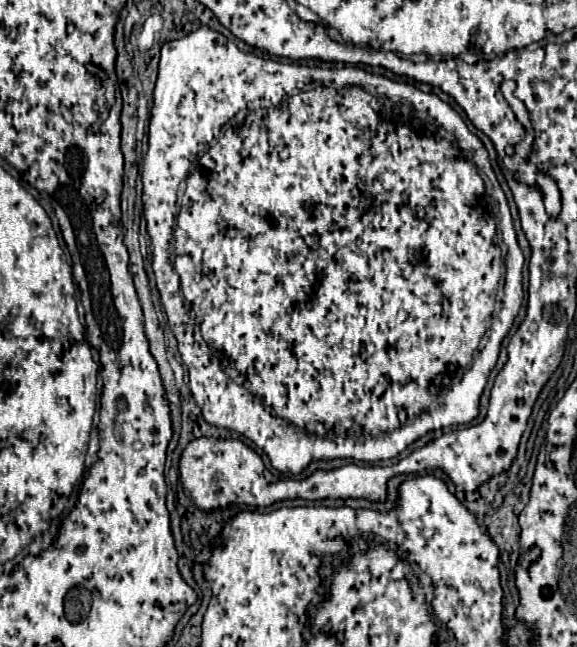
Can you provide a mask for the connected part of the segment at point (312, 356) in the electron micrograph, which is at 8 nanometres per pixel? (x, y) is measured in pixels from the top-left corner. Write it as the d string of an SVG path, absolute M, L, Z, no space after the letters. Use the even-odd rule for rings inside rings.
M201 26L201 28L199 28L199 30L195 30L195 32L191 32L191 34L187 34L187 36L183 36L183 38L179 38L179 40L171 40L171 42L165 42L165 46L163 46L163 48L161 48L161 62L159 62L159 76L157 76L157 84L155 84L155 102L153 102L153 110L151 110L151 122L149 122L149 132L148 132L148 148L147 148L147 156L145 156L145 160L143 160L143 162L142 162L142 165L141 165L141 180L142 180L142 182L143 182L143 191L142 191L142 202L143 202L143 212L145 212L145 220L147 220L147 234L149 234L149 238L150 238L150 243L151 243L151 252L153 252L153 272L155 272L155 280L157 280L157 290L159 290L159 294L161 294L161 304L163 304L163 308L165 308L165 314L167 314L167 320L169 320L169 326L171 326L171 330L173 330L173 334L175 334L175 338L177 338L177 342L179 342L179 352L181 352L181 358L183 358L183 364L185 364L185 368L187 368L187 370L189 370L189 388L191 388L191 394L193 394L193 398L195 398L195 402L197 402L197 406L199 406L199 408L201 408L201 412L203 412L203 418L205 418L205 420L207 420L207 422L209 422L209 424L211 424L211 426L217 426L217 428L227 428L227 430L231 430L231 432L237 432L237 434L243 434L243 436L245 436L245 438L249 438L249 440L253 440L253 442L255 442L255 444L257 444L257 446L259 446L259 448L261 448L261 450L265 450L265 454L267 454L267 456L269 456L269 460L271 460L271 466L273 466L273 468L277 468L277 470L281 470L281 472L289 472L289 474L301 474L301 472L303 472L303 470L305 470L305 468L307 468L307 466L309 466L309 464L311 464L311 462L313 462L313 460L333 460L333 458L355 458L355 460L367 460L367 462L375 462L375 460L387 460L387 458L393 458L393 456L397 456L397 454L401 454L401 452L403 452L403 450L405 450L405 448L407 448L407 446L409 446L409 444L411 444L411 442L415 442L415 440L417 440L417 438L421 438L421 436L425 436L425 434L427 434L427 432L431 432L431 430L437 430L437 429L442 429L442 428L444 428L444 427L449 427L449 426L457 426L457 424L469 424L469 422L471 422L471 420L475 420L475 418L477 418L477 416L479 416L479 398L481 398L481 394L483 394L483 390L485 390L485 386L487 386L487 376L489 376L489 372L491 372L491 370L493 370L493 368L495 368L495 364L497 364L497 358L499 358L499 350L501 350L501 342L503 342L503 338L505 338L505 336L507 336L507 332L509 332L509 328L511 328L511 324L513 324L513 320L515 320L515 314L517 314L517 312L519 312L519 308L521 308L521 302L523 302L523 297L524 297L524 292L523 292L523 278L521 278L521 270L523 270L523 265L524 265L524 261L525 261L525 259L524 259L524 255L523 255L523 252L521 252L521 248L519 248L519 244L518 244L518 241L517 241L517 236L516 236L516 231L515 231L515 229L514 229L514 224L513 224L513 218L512 218L512 216L511 216L511 212L509 212L509 206L507 206L507 198L505 198L505 192L503 192L503 190L501 190L501 186L499 186L499 182L497 182L497 178L495 178L495 172L493 172L493 168L491 168L491 162L489 162L489 154L487 154L487 150L485 150L485 146L483 146L483 142L481 142L481 140L479 140L479 138L475 138L475 134L471 134L471 132L469 132L469 128L467 128L467 124L465 124L465 122L463 122L463 120L461 120L461 116L459 116L459 114L457 114L457 112L455 112L455 110L453 110L453 108L451 108L451 106L449 106L449 104L447 104L447 102L443 102L443 100L439 100L439 98L437 98L437 96L435 96L435 94L431 94L431 92L421 92L421 90L419 90L419 88L415 88L415 86L411 86L411 84L407 84L407 82L393 82L393 80L389 80L389 78L385 78L385 76L375 76L375 74L369 74L369 72L366 72L366 71L365 71L365 70L362 70L362 69L361 69L361 68L359 68L359 67L357 67L357 66L344 66L344 67L342 67L342 68L339 68L339 69L337 69L337 68L335 68L335 69L329 69L329 68L321 68L321 67L317 67L317 66L316 66L316 67L315 67L315 66L313 66L313 67L310 67L310 66L308 66L308 65L301 65L301 64L297 64L297 63L289 63L289 62L277 62L277 60L271 60L271 58L261 58L261 56L255 56L255 54L251 54L251 52L241 52L241 50L239 50L239 48L237 48L237 46L235 46L235 44L233 44L233 42L231 42L231 40L229 40L229 38L225 38L225 36L223 36L223 34L221 34L221 32L215 32L215 30L211 30L211 28L209 28L209 26ZM397 90L401 90L401 96L397 96L397 94L395 94L395 92L397 92ZM469 152L473 152L473 156L475 156L475 162L477 162L477 166L479 166L479 168L483 168L483 172L485 172L485 178L487 178L487 186L489 186L489 194L491 194L491 196L493 196L493 200L495 200L495 208L497 208L497 222L495 222L495 214L493 214L493 206L489 206L489 200L487 200L487 186L485 186L485 182L483 182L483 178L481 178L481 174L479 174L479 170L477 170L477 166L475 166L475 162L473 162L473 158L471 158L471 156L469 156ZM183 180L185 180L185 192L183 192L183 198L181 198L181 204L179 204L179 214L177 214L177 204L175 204L175 200L177 200L177 188L179 188L179 184L181 184L181 182L183 182ZM373 194L381 194L381 196L383 196L383 212L385 212L385 216L387 216L387 214L389 214L389 216L387 216L387 218L385 218L385 216L381 216L381 212L373 212L373 208L369 208L369 204L373 204L373 200L369 200L369 198L375 198L375 196L373 196ZM497 223L498 223L498 227L499 227L499 228L500 228L500 229L501 229L501 232L502 232L502 238L503 238L503 242L504 242L504 244L507 244L507 248L509 248L509 252L507 252L507 255L506 255L506 258L505 258L505 260L503 260L503 252L501 252L501 246L499 246L499 244L497 244L497 226L495 226L495 224L497 224ZM173 234L175 234L175 258L173 258L173 260L171 260L171 242L173 242ZM503 264L505 264L505 266L506 266L506 275L505 275L505 288L504 288L504 294L505 294L505 295L504 295L504 297L503 297L503 299L502 299L502 302L503 302L503 306L501 306L501 312L497 312L497 316L493 316L493 310L495 310L495 302L497 302L497 288L499 288L499 282L501 282L501 274L503 274L503 272L501 272L501 266L503 266ZM195 328L199 328L199 336L201 336L201 338L199 338L199 340L197 340L197 338L195 338ZM265 364L277 364L277 366L275 366L275 370L277 370L277 372L275 372L275 376L271 376L271 372L269 372L269 374L267 374L267 372L261 372L261 368L265 368ZM465 380L469 380L469 396L461 396L461 394L465 394L465 392L467 392L467 390L463 390L463 386L461 386L461 384L465 384Z

